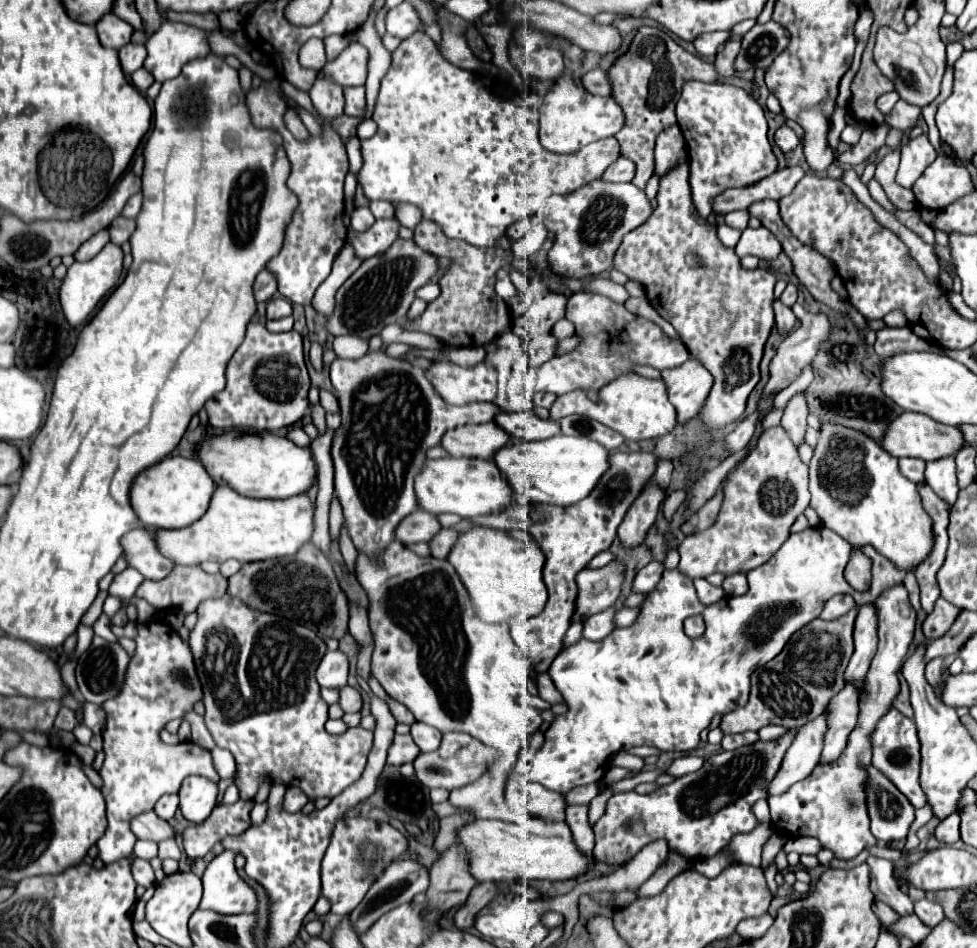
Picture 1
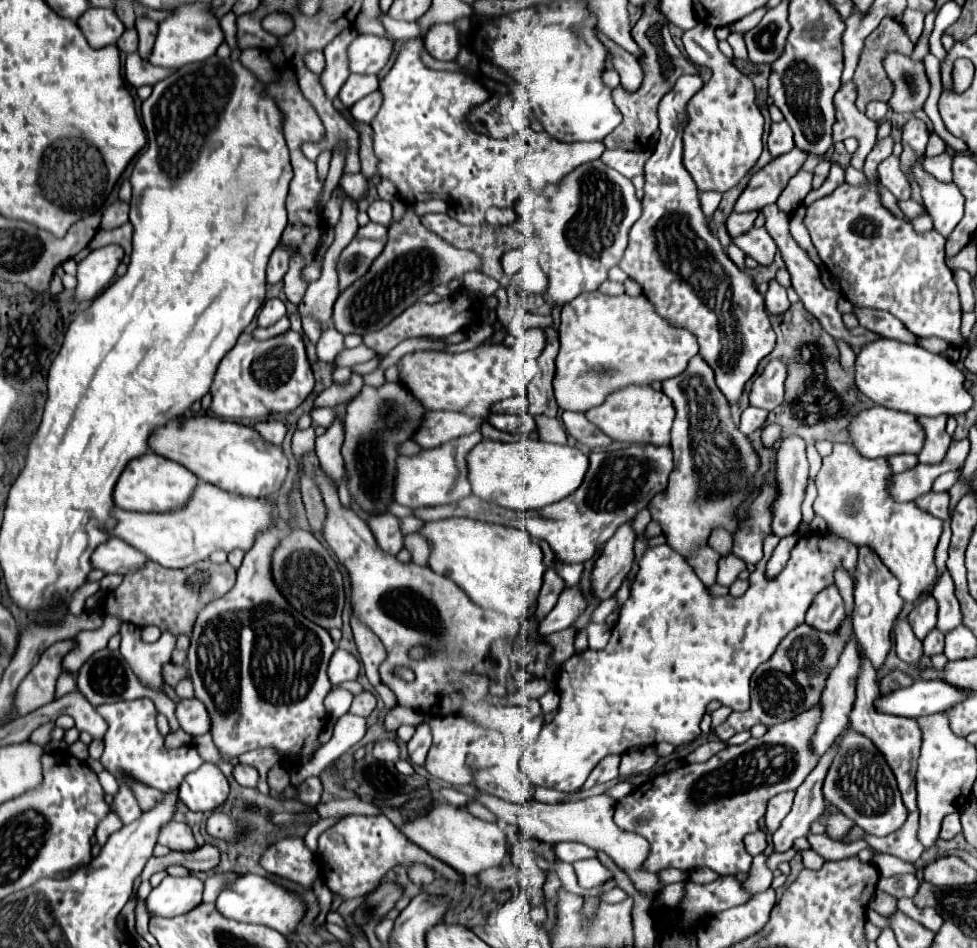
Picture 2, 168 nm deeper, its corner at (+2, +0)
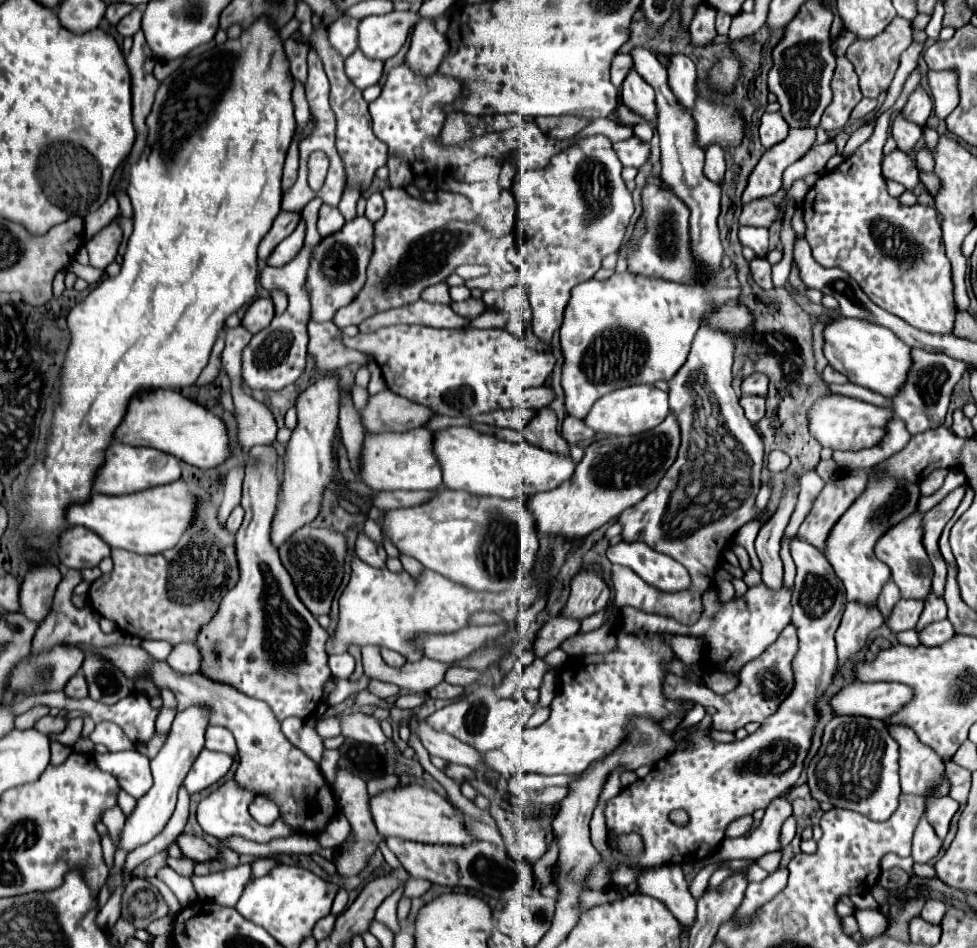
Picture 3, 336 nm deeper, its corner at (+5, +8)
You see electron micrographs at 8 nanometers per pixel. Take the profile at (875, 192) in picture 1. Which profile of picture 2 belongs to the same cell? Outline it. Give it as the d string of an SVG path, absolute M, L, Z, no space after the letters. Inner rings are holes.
M852 82L844 84L836 92L834 96L836 122L832 128L832 139L834 143L850 138L850 136L858 140L858 150L852 156L852 166L856 170L862 170L866 156L874 148L878 124L870 120L866 114L858 112L854 106L854 100L856 100L856 86Z

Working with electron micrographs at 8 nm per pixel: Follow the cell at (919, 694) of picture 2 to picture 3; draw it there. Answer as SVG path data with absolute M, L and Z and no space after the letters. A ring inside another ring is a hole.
M851 682L843 686L833 698L831 708L837 716L867 716L887 720L903 704L909 702L913 692L905 684L895 682Z

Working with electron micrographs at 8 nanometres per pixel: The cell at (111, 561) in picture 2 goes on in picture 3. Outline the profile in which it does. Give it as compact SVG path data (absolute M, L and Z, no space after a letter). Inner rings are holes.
M71 526L69 532L61 534L59 562L67 568L93 568L105 556L111 556L111 548L91 530L83 526Z

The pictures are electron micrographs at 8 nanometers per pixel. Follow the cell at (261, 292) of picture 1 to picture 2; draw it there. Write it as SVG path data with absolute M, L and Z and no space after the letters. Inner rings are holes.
M276 248L270 256L270 262L268 262L268 270L266 270L266 282L268 284L276 284L284 278L286 270L288 270L288 250L286 248Z

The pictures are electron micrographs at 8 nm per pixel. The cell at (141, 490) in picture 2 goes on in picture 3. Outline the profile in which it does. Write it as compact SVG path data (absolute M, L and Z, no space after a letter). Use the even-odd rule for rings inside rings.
M113 442L109 446L109 452L105 454L105 468L101 468L101 476L97 476L97 484L93 484L93 490L99 494L113 494L113 496L133 494L153 486L175 482L179 480L179 476L181 476L179 460L173 458L171 454L165 454L155 448L135 448Z

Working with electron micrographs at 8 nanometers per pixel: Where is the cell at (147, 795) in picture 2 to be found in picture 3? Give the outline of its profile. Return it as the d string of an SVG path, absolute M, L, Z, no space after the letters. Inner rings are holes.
M137 750L125 752L107 752L107 754L93 754L97 766L109 774L113 774L119 786L131 794L133 798L141 798L153 784L149 758L139 754Z

